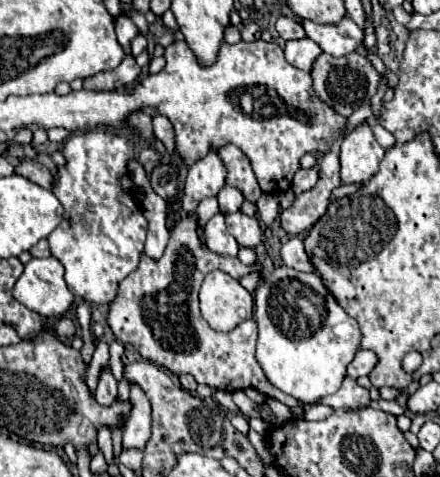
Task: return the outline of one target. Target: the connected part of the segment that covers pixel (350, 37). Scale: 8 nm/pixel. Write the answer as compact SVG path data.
M343 19L339 25L319 25L313 21L301 21L307 37L311 37L325 53L343 57L353 53L363 41L363 29L351 19Z

